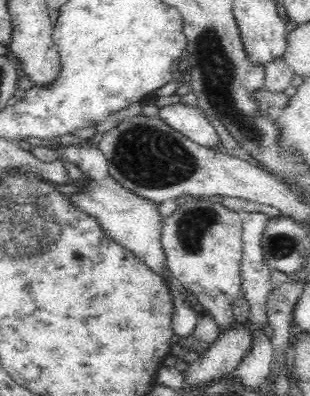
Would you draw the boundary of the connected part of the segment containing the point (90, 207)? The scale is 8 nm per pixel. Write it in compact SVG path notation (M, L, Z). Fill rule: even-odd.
M96 143L84 144L83 146L69 145L63 148L66 160L74 163L83 175L88 177L88 183L85 184L82 191L69 197L71 202L80 211L94 215L107 235L110 235L116 243L128 248L128 251L134 255L138 255L156 275L164 278L167 261L160 241L160 227L164 223L165 217L158 212L156 202L140 197L116 182L108 171L106 156Z

